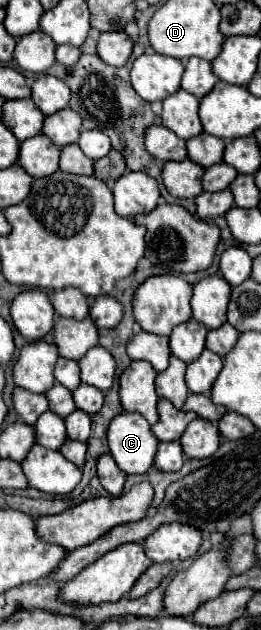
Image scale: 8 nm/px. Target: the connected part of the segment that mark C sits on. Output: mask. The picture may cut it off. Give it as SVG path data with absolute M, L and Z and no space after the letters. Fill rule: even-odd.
M122 412L108 426L108 446L118 468L126 474L144 474L152 468L158 438L138 412Z

